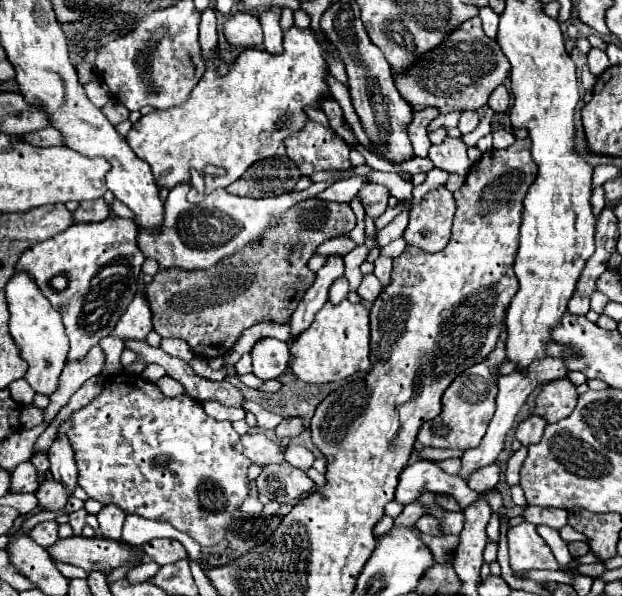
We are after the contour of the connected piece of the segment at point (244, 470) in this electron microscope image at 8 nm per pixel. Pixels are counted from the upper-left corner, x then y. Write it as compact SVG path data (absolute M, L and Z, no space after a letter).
M118 374L118 376L106 378L104 384L102 384L102 394L98 398L94 398L88 406L72 412L72 416L60 426L60 432L68 434L72 446L74 446L76 466L78 466L78 484L86 490L86 494L90 498L94 498L102 504L116 504L128 514L138 514L138 516L144 516L144 518L150 518L150 520L168 520L176 530L186 532L200 546L212 546L212 544L220 544L224 540L226 528L240 516L240 506L250 494L248 468L252 466L252 462L246 460L246 456L242 456L240 452L234 452L234 444L238 442L240 436L234 432L232 424L230 422L218 422L218 420L210 418L204 412L202 404L198 404L196 400L192 400L188 396L176 396L176 398L164 396L158 390L156 384L142 380L140 376L134 376L134 374Z

